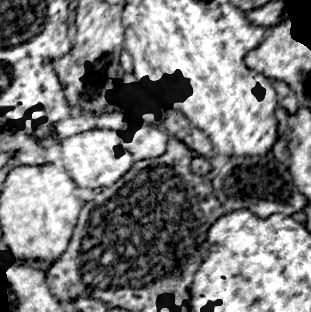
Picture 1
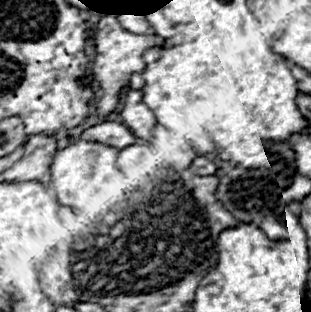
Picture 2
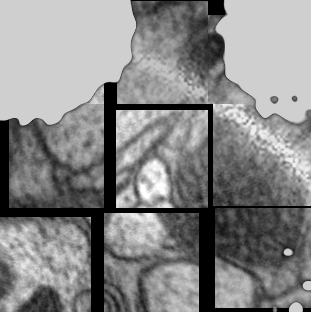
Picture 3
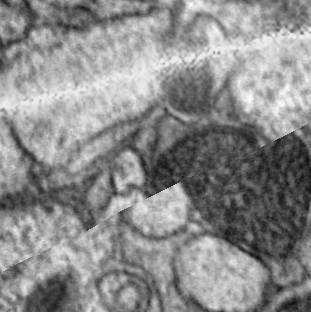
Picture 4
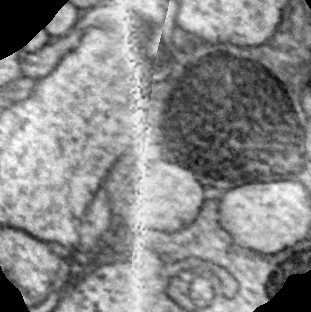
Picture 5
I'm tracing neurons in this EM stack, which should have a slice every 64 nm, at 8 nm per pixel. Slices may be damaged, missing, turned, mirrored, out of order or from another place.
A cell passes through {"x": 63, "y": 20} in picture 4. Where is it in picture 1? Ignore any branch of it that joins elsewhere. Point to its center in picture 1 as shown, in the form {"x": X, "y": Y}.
{"x": 286, "y": 100}

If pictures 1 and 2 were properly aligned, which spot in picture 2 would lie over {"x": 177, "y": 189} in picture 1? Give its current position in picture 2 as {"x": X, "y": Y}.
{"x": 182, "y": 192}

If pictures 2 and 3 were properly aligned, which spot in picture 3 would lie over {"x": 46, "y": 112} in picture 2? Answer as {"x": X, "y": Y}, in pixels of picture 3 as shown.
{"x": 79, "y": 270}

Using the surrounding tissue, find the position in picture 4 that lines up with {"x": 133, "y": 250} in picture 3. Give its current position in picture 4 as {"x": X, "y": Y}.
{"x": 165, "y": 228}

